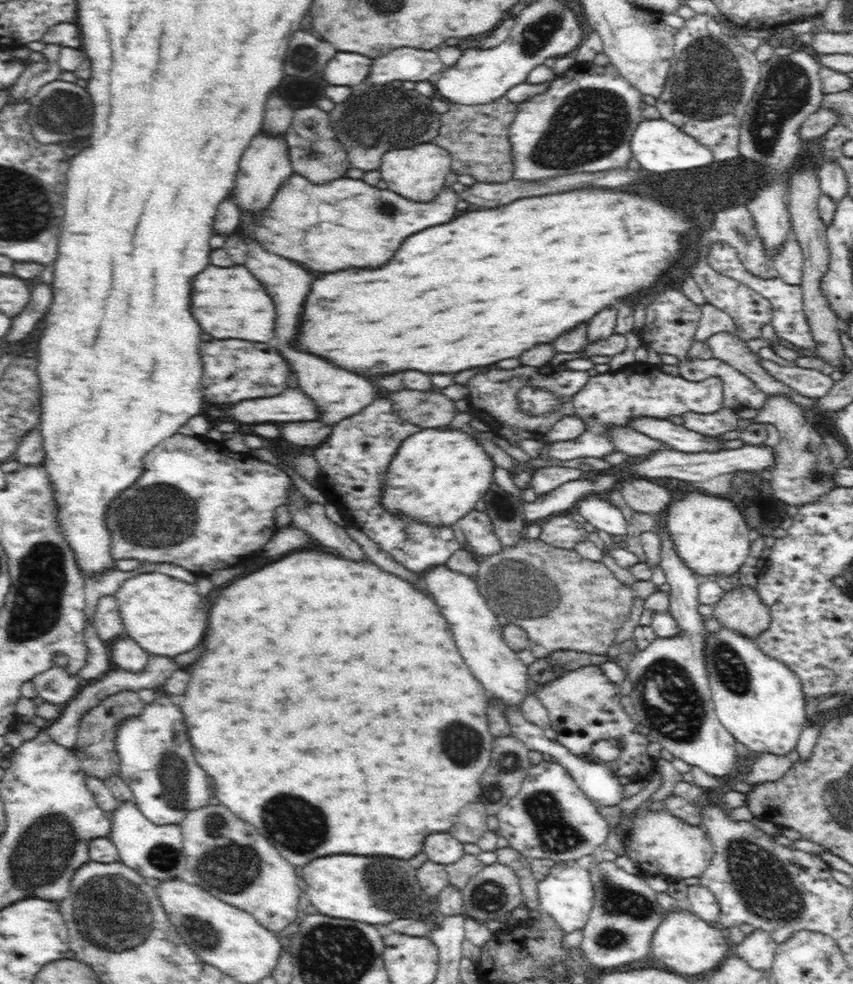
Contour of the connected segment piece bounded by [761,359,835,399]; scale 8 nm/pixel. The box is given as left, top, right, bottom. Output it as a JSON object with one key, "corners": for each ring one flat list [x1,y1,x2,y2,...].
{"corners":[[761,359,761,365,776,380,787,384,796,392,808,398,819,399,826,396,835,382,830,375,813,368,798,367,796,365,782,366,764,359]]}

